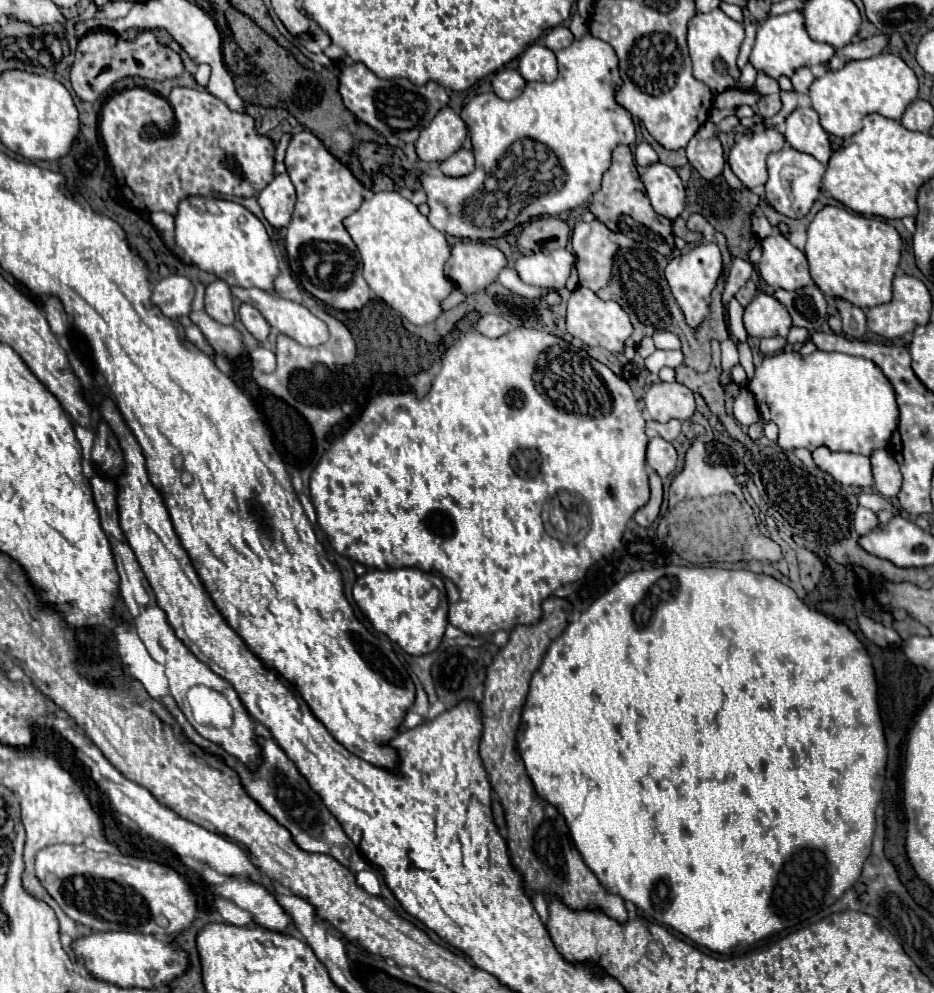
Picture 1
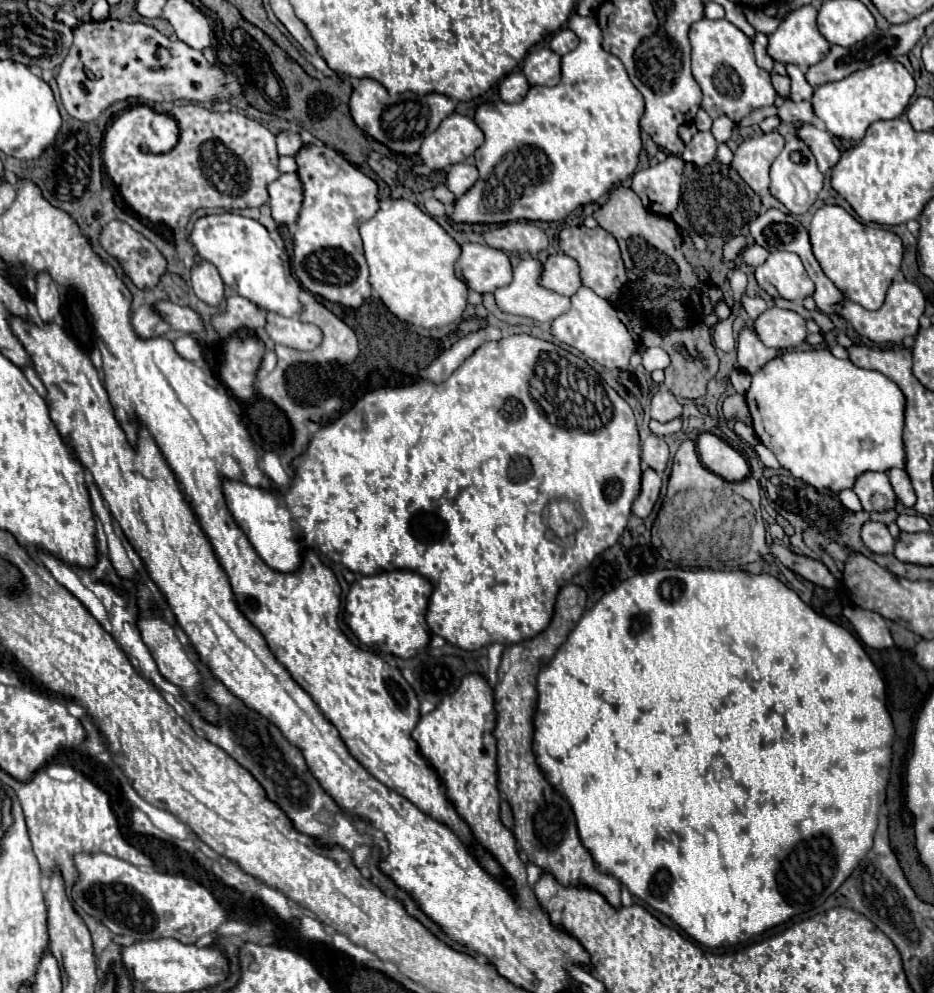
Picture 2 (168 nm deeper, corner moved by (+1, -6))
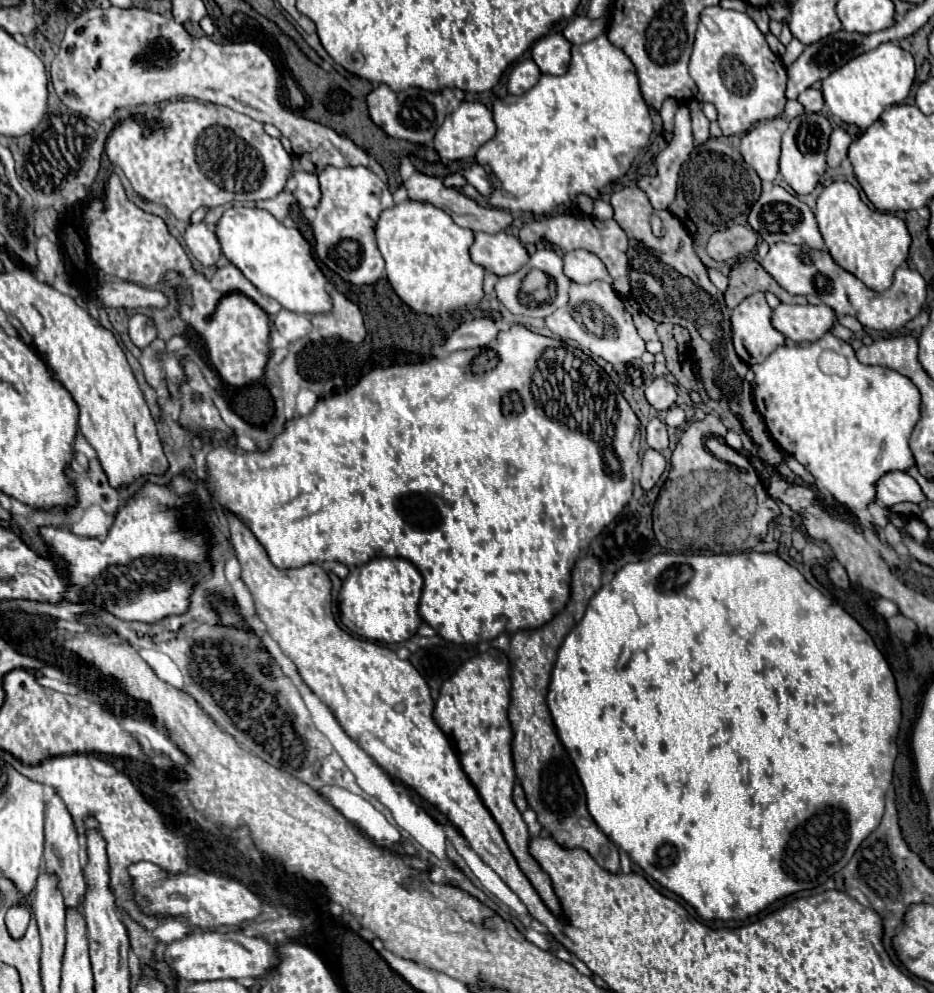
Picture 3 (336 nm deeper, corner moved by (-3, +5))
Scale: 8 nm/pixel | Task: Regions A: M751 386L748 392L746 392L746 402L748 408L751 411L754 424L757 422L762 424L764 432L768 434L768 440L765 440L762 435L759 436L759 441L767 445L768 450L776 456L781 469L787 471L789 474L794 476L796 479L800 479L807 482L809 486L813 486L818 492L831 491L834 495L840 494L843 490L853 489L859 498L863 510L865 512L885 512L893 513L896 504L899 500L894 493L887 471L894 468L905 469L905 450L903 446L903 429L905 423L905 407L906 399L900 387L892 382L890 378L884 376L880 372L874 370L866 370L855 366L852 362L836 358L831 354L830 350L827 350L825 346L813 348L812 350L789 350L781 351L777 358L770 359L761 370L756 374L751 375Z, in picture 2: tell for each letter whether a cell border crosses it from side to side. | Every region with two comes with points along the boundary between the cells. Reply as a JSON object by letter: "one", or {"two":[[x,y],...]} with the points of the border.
{"A":{"two":[[886,473],[884,471],[865,471],[857,477],[853,488]]}}

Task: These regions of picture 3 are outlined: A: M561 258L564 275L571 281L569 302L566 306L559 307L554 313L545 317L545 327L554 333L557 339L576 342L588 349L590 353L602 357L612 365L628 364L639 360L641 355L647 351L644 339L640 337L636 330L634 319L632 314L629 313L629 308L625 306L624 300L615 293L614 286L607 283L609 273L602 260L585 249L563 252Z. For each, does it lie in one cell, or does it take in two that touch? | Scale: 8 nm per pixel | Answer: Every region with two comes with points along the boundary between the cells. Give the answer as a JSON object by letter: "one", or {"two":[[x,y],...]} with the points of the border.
{"A":{"two":[[606,281],[604,279],[596,279],[587,283],[573,282],[571,284]]}}

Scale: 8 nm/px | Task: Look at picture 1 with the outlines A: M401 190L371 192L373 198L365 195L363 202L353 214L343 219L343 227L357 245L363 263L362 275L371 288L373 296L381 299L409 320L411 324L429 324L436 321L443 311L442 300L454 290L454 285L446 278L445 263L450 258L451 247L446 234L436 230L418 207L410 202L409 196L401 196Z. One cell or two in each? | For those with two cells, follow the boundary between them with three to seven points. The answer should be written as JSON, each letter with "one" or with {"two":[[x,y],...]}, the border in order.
{"A":"one"}

